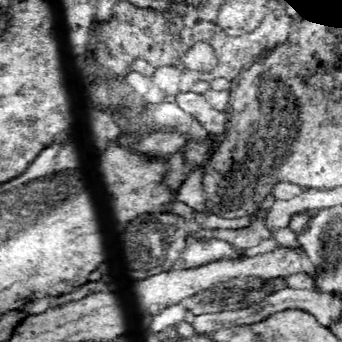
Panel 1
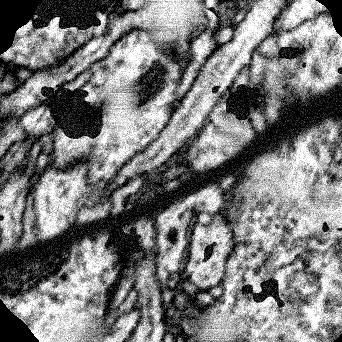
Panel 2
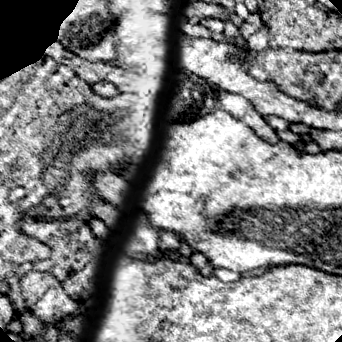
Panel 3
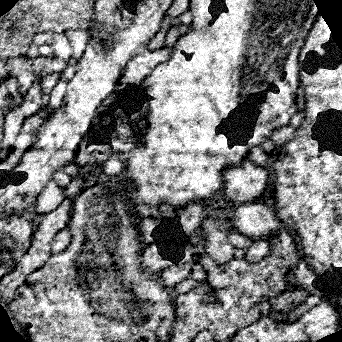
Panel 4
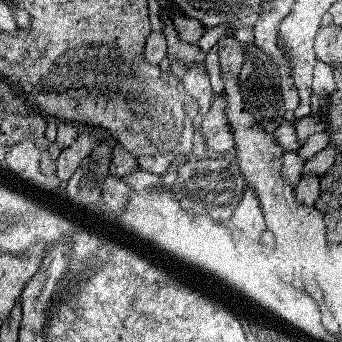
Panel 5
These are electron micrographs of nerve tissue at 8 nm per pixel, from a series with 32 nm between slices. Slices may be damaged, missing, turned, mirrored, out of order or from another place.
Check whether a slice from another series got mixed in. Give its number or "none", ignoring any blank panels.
2

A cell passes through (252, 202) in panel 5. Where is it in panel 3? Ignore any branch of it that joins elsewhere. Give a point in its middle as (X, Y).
(240, 106)

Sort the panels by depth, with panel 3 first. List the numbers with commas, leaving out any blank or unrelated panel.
3, 4, 1, 5

